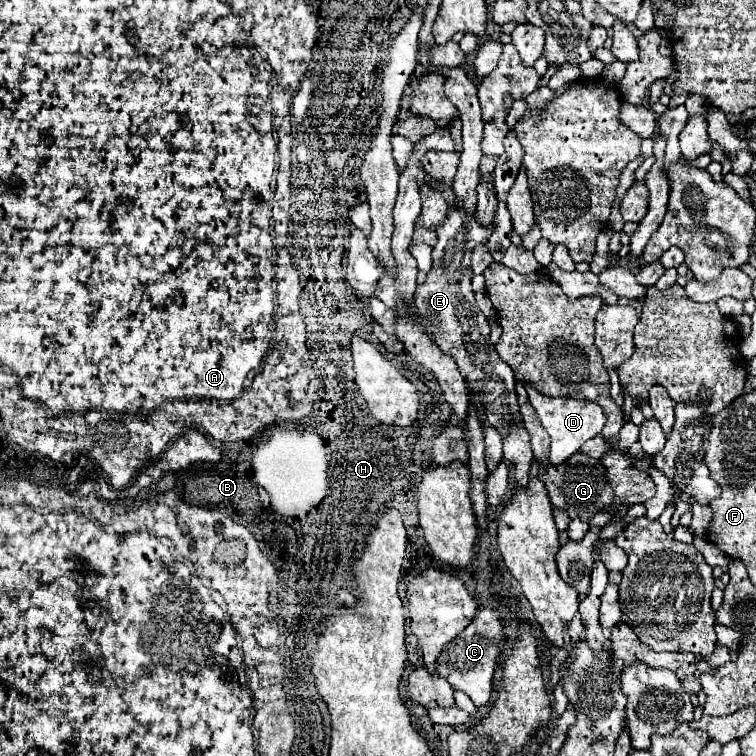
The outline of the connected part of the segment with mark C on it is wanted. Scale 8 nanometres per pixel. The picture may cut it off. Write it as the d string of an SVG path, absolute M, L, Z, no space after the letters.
M489 607L479 609L477 615L473 617L473 621L465 627L465 631L461 631L461 635L457 635L457 639L453 639L453 643L449 643L449 647L445 647L445 651L441 651L443 655L439 659L437 673L443 679L447 679L453 689L465 691L473 699L475 707L489 705L491 691L493 691L493 673L495 673L497 661L501 657L503 641L505 641L503 621Z

